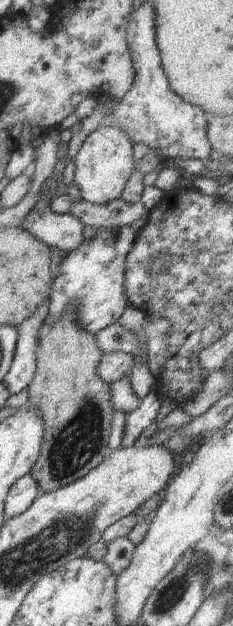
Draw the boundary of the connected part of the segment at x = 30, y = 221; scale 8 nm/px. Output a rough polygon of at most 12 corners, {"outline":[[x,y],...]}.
{"outline":[[50,201],[34,205],[20,229],[70,253],[84,241],[84,225],[58,214]]}

